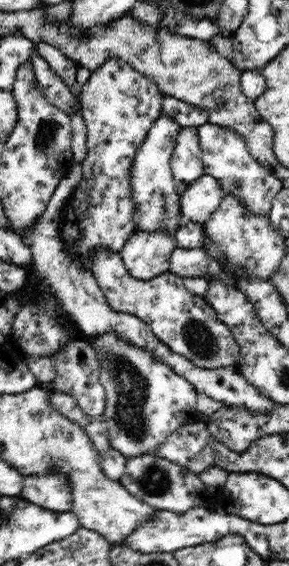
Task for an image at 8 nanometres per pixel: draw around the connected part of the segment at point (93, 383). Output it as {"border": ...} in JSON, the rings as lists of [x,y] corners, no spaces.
{"border":[[[82,337],[73,338],[50,358],[53,359],[57,376],[45,390],[51,394],[63,393],[73,396],[73,399],[77,401],[77,406],[81,407],[87,416],[101,418],[106,405],[106,393],[104,386],[100,383],[101,362],[97,359],[97,351],[91,342]]]}

